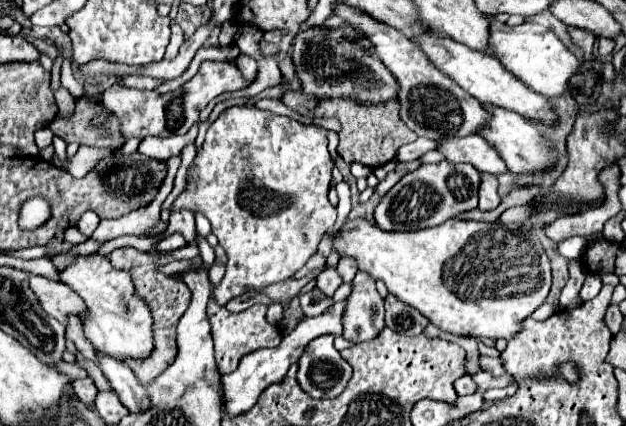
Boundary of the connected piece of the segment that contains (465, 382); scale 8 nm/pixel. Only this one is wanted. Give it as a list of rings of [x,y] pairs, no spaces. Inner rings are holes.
[[[463,375],[455,381],[455,391],[457,395],[469,395],[475,391],[475,383],[471,381],[471,375]]]

